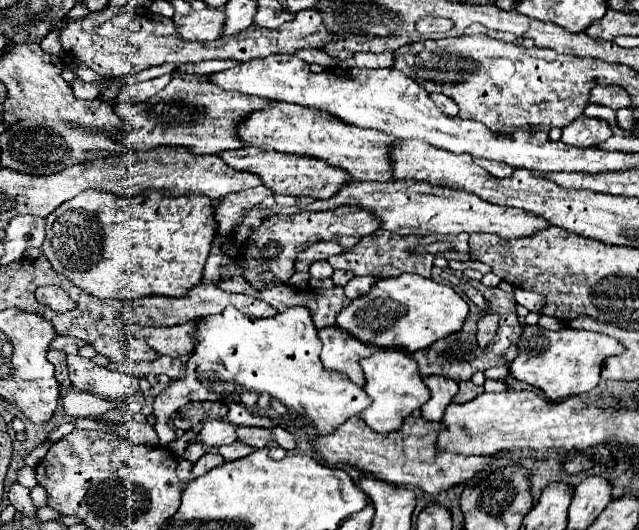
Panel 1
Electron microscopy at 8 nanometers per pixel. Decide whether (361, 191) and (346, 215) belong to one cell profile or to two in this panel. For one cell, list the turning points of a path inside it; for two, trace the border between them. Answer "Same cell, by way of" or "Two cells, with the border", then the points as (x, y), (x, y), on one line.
Two cells, with the border (303, 209), (304, 211), (321, 211), (337, 208), (337, 206), (342, 205), (359, 205), (375, 213), (381, 219), (381, 227)

